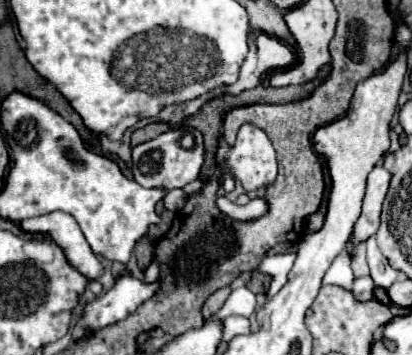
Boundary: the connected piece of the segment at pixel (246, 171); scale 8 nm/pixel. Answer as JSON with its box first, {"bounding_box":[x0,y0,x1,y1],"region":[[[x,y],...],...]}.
{"bounding_box":[215,123,277,193],"region":[[[245,123],[239,133],[237,133],[237,143],[235,147],[229,147],[223,139],[223,135],[219,137],[219,147],[217,147],[217,153],[215,153],[215,159],[221,167],[221,185],[223,185],[223,191],[225,193],[231,193],[233,187],[235,187],[235,181],[239,181],[245,191],[257,191],[257,189],[263,189],[267,185],[271,185],[277,177],[277,161],[275,161],[275,151],[273,151],[273,145],[269,141],[269,137],[255,125],[251,123]]]}

